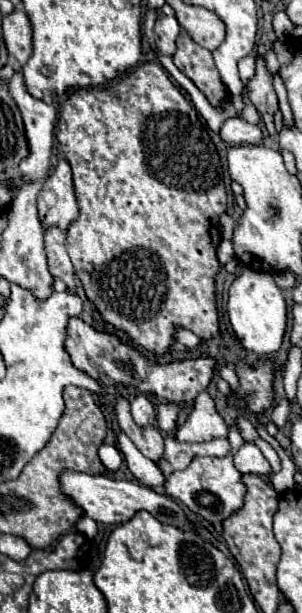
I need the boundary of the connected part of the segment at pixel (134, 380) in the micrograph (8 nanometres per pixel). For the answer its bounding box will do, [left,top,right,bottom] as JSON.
[67,317,215,403]

